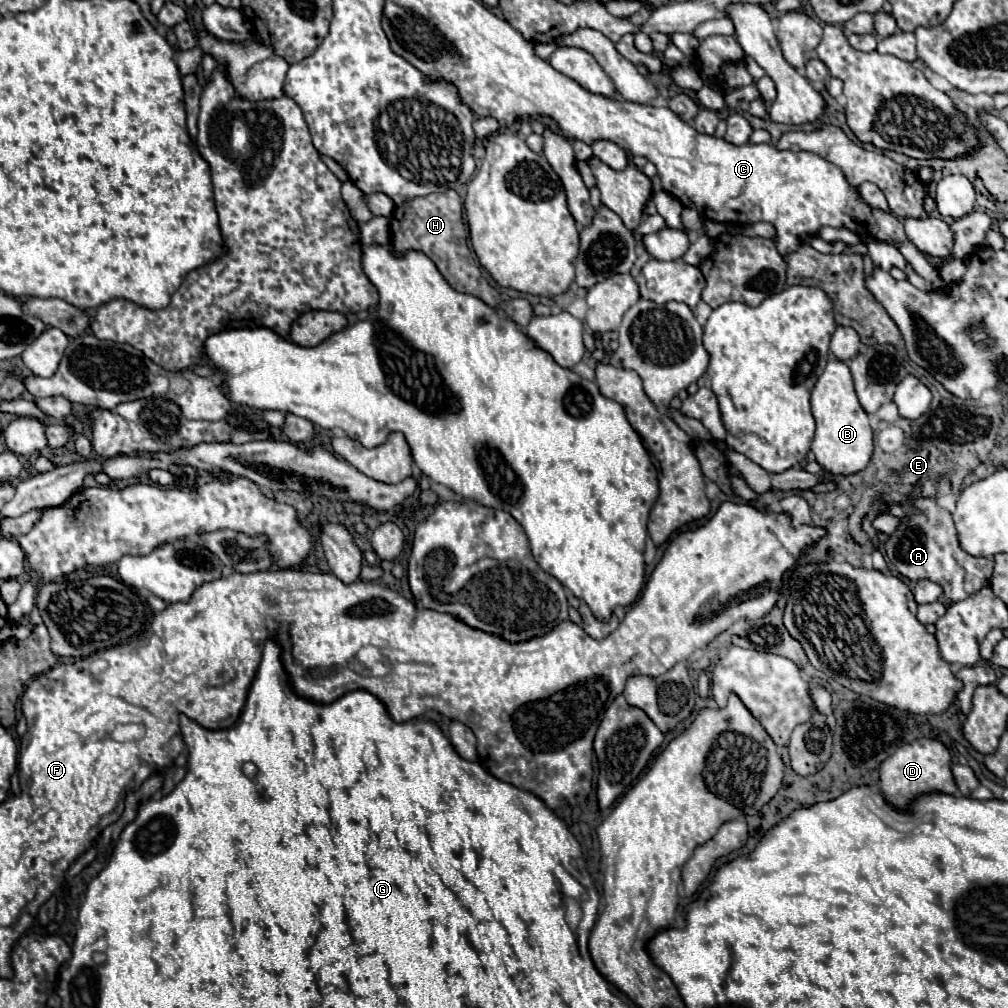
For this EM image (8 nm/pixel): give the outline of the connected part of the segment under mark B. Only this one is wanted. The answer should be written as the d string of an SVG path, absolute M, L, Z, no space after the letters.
M829 360L825 372L819 376L815 388L811 390L811 412L817 422L811 452L819 466L831 474L851 476L861 472L873 454L873 430L869 426L869 416L861 408L849 366L841 360Z

